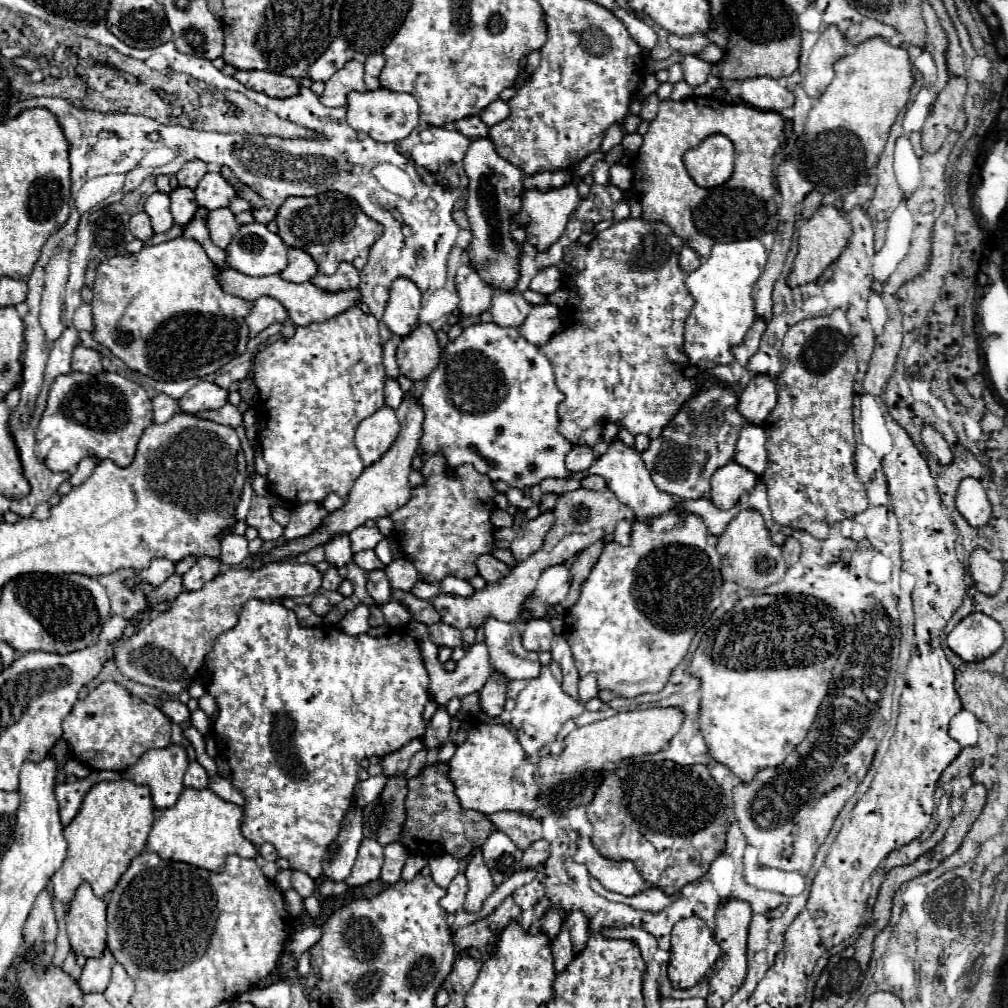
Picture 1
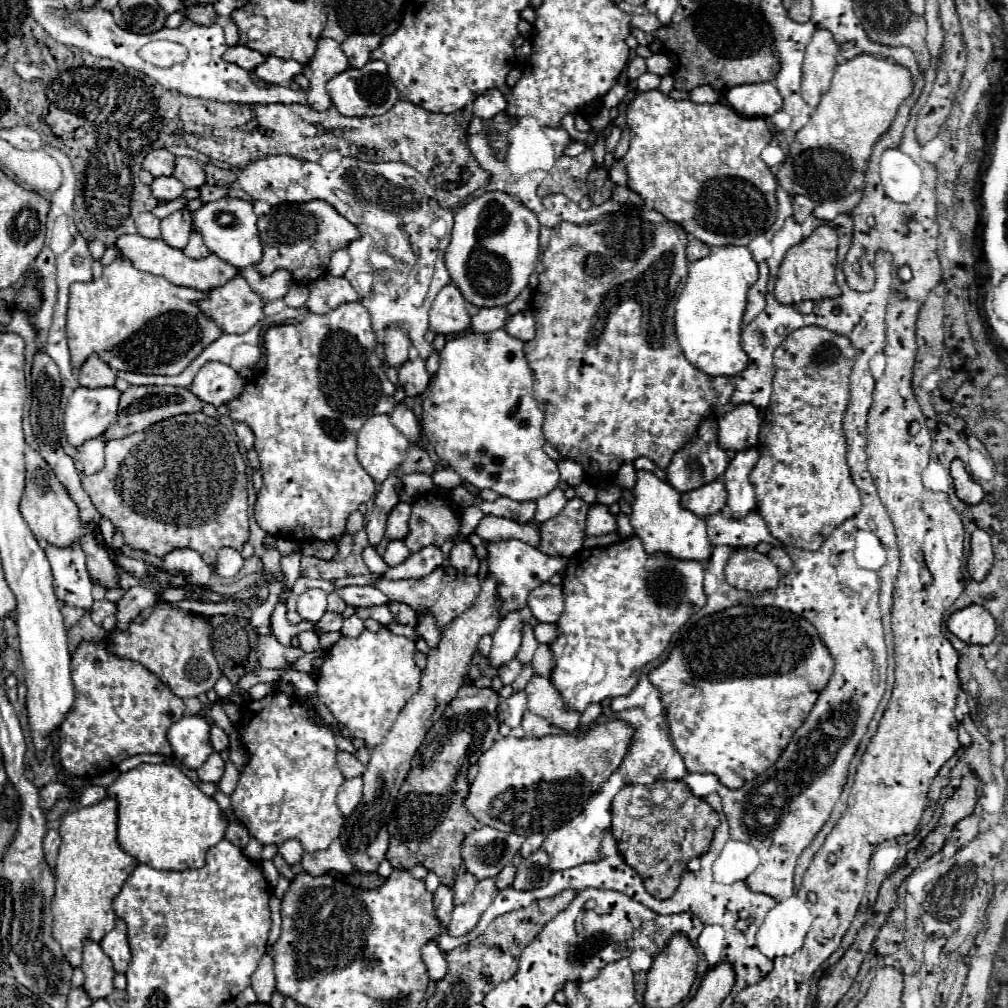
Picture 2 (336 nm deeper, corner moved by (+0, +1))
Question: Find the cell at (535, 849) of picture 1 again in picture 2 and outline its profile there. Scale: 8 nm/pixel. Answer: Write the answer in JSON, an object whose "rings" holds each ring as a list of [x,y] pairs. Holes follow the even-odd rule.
{"rings":[[[534,851],[530,857],[522,859],[522,863],[518,865],[512,887],[518,891],[544,887],[548,883],[550,875],[552,875],[552,871],[548,867],[548,855],[544,851]]]}

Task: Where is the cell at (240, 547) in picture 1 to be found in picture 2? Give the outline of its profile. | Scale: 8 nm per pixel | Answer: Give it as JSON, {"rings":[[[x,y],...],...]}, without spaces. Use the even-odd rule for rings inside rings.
{"rings":[[[224,547],[224,549],[220,549],[220,553],[218,553],[214,571],[216,571],[218,575],[222,575],[222,577],[234,577],[234,575],[242,569],[242,563],[244,563],[244,559],[242,559],[242,555],[240,555],[236,549]]]}

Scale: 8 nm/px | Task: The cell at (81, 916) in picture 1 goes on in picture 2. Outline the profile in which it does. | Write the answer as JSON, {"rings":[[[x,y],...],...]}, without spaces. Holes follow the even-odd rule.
{"rings":[[[94,941],[84,943],[82,971],[86,975],[82,989],[88,993],[88,997],[92,997],[92,1001],[100,999],[100,997],[108,997],[112,993],[114,965],[112,965],[110,957]]]}

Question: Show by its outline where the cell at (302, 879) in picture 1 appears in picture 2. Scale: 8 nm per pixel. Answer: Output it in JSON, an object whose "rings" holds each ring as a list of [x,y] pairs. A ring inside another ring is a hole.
{"rings":[[[288,839],[288,841],[284,841],[284,845],[280,845],[278,847],[278,851],[280,851],[280,855],[288,861],[288,863],[298,863],[300,861],[300,855],[302,855],[302,845],[300,845],[300,841],[296,841],[296,839]]]}

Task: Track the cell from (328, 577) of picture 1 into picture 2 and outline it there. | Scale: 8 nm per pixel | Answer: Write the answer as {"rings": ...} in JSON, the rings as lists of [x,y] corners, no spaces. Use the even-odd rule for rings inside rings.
{"rings":[[[342,587],[336,591],[346,605],[352,607],[370,607],[370,605],[388,605],[388,597],[376,587]]]}

